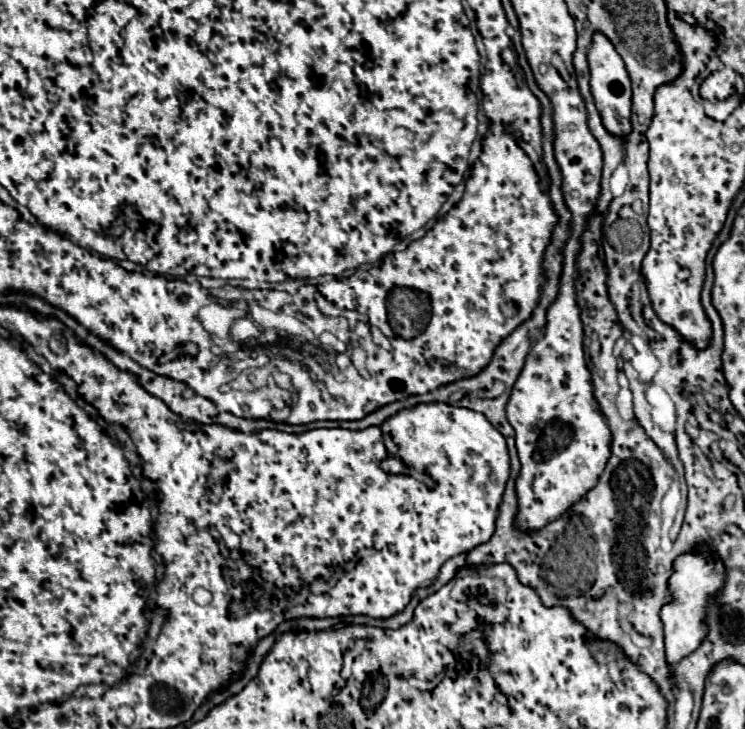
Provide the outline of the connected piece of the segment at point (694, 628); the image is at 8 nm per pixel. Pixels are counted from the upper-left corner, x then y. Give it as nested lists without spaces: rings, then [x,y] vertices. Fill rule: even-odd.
[[[702,548],[700,554],[682,554],[674,562],[674,574],[670,578],[670,592],[672,602],[662,608],[662,622],[664,622],[664,636],[666,636],[666,662],[674,666],[684,656],[694,652],[706,636],[704,614],[708,606],[708,598],[720,592],[724,586],[724,566],[716,560],[708,548]]]

